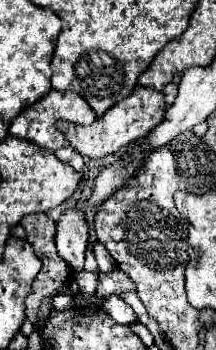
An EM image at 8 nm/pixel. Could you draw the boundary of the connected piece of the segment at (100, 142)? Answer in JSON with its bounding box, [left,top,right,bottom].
[58,86,166,158]

